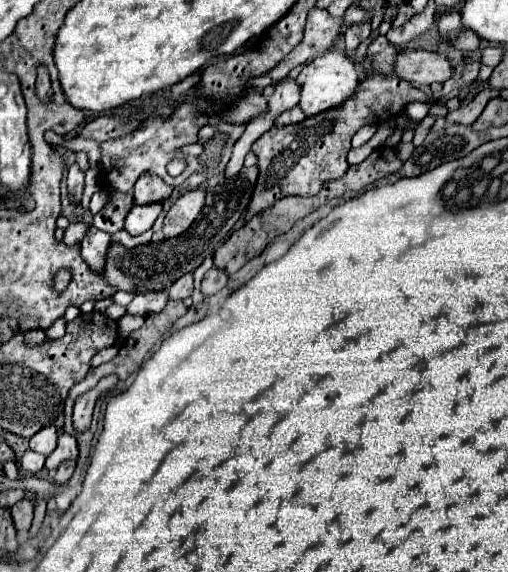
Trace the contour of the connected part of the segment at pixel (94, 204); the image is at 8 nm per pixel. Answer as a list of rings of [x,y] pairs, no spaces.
[[[99,190],[93,194],[89,209],[93,215],[97,214],[107,203],[109,196],[107,192]]]

